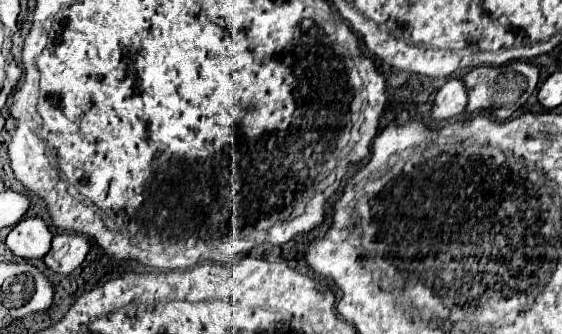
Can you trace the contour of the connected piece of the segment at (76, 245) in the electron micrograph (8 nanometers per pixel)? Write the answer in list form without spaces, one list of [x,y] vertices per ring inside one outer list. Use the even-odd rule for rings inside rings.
[[[59,234],[59,236],[53,238],[51,250],[49,250],[49,254],[43,260],[45,260],[45,264],[53,272],[69,274],[69,272],[73,272],[83,262],[83,258],[87,256],[87,252],[89,252],[89,240],[83,234]],[[65,244],[69,246],[69,250],[61,258],[57,258],[57,252]]]

